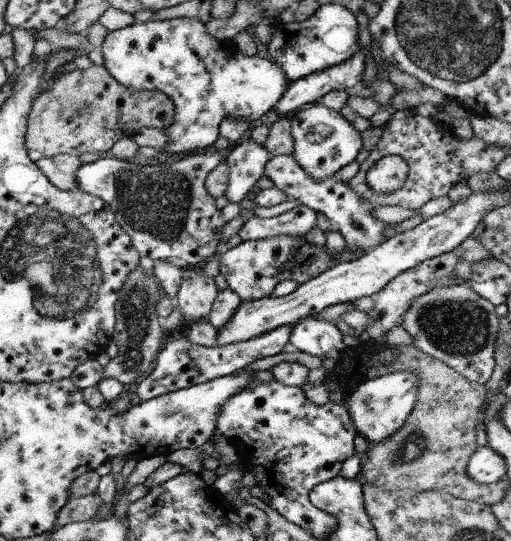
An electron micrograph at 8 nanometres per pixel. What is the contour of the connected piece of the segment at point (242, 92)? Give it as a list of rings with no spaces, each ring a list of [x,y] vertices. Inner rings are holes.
[[[194,16],[186,18],[173,18],[171,20],[163,20],[162,22],[155,20],[146,21],[145,23],[133,23],[131,26],[127,26],[115,31],[109,31],[103,40],[102,46],[99,48],[103,61],[104,68],[107,73],[124,88],[129,88],[133,91],[160,91],[163,92],[167,98],[172,101],[174,105],[174,116],[172,124],[164,131],[168,137],[168,144],[163,148],[161,152],[168,152],[171,154],[183,154],[183,152],[191,153],[193,151],[201,151],[207,148],[212,148],[215,140],[218,138],[219,124],[229,117],[233,119],[243,119],[250,126],[259,121],[262,115],[273,109],[275,104],[279,101],[279,98],[284,94],[284,91],[288,87],[289,80],[285,77],[283,70],[269,58],[262,53],[255,56],[242,56],[238,51],[234,50],[231,40],[217,41],[211,36],[207,35],[204,30],[205,25],[194,18]]]

